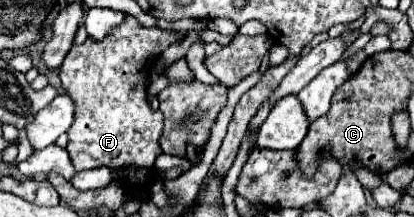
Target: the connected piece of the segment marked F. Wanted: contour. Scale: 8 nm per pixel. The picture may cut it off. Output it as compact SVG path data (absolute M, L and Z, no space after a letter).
M126 16L120 26L106 34L104 40L96 42L94 38L86 38L84 44L74 44L60 68L60 80L66 94L74 100L74 122L68 130L68 154L76 170L90 168L120 168L126 164L136 164L142 168L152 168L154 160L162 154L158 138L162 136L164 116L152 110L146 102L146 90L150 82L150 74L144 74L152 62L164 52L170 44L174 44L178 32L160 30L160 28L144 28L136 18Z

